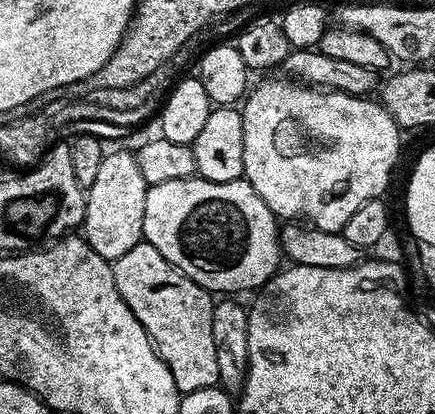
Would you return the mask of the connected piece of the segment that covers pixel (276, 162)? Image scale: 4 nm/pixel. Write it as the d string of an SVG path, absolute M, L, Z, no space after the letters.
M280 78L274 79L273 82L264 82L261 86L255 87L253 85L250 93L243 99L244 178L252 185L254 192L258 192L258 196L262 196L262 200L266 200L266 204L272 210L272 213L281 219L307 219L318 230L334 232L335 234L341 233L346 224L346 220L350 220L350 216L354 216L354 212L358 212L358 208L362 208L362 204L366 204L366 200L374 200L385 193L383 190L387 188L388 181L392 178L392 169L395 168L396 161L400 158L401 127L397 126L396 121L390 116L390 112L386 112L386 108L380 105L379 101L373 100L371 97L344 94L342 91L321 89L311 85L305 85L303 82L297 80Z

